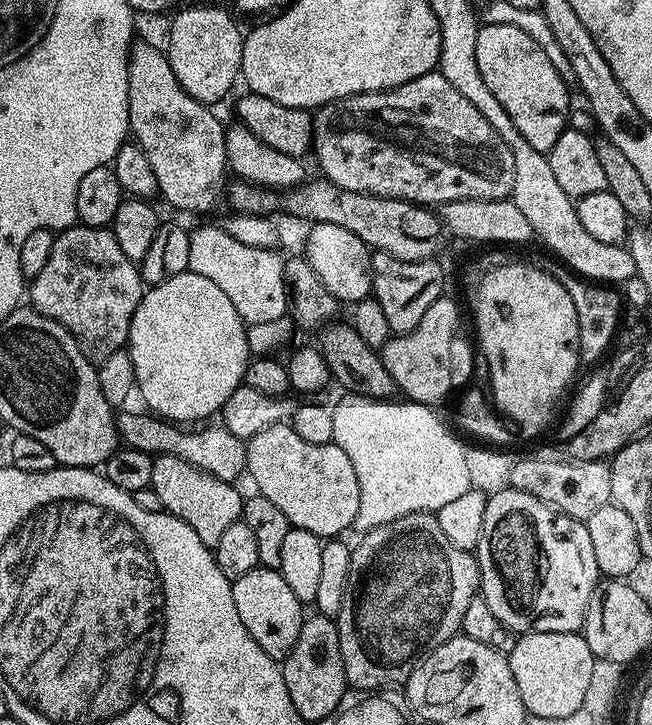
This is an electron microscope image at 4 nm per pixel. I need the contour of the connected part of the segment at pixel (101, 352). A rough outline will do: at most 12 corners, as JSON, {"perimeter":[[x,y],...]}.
{"perimeter":[[108,228],[57,235],[31,305],[93,362],[127,345],[146,284]]}

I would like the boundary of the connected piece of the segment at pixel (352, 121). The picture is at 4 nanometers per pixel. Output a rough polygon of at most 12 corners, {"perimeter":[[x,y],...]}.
{"perimeter":[[439,71],[315,109],[319,175],[507,200],[510,146]]}

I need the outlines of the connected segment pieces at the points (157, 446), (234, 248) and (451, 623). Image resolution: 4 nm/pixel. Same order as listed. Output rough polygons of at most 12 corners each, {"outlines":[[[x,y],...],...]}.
{"outlines":[[[147,411],[116,416],[127,447],[239,481],[245,441],[223,426],[183,432]],[[216,224],[189,233],[188,269],[247,325],[285,317],[283,255]],[[415,512],[359,537],[348,688],[403,685],[460,632],[475,555]]]}

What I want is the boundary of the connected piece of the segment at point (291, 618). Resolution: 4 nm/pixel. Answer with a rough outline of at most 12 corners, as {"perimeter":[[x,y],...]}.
{"perimeter":[[277,569],[233,580],[250,638],[283,662],[306,619]]}

